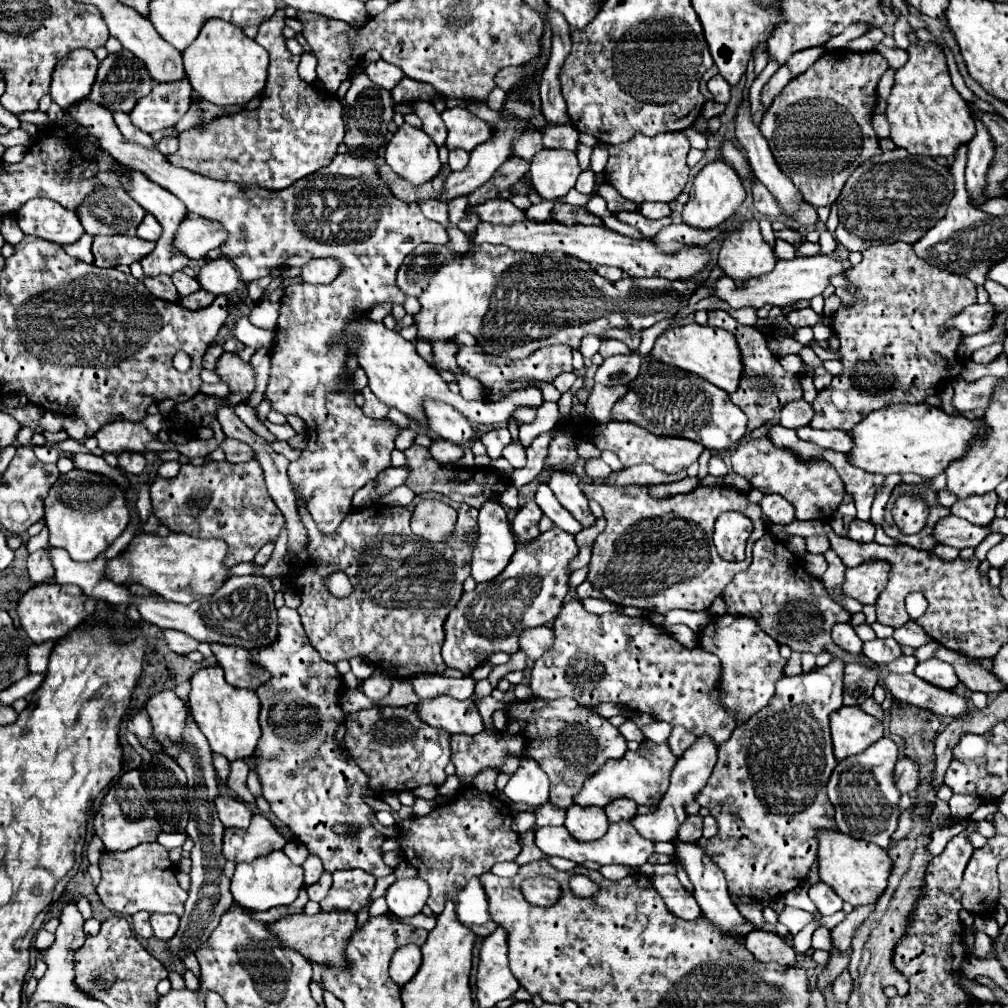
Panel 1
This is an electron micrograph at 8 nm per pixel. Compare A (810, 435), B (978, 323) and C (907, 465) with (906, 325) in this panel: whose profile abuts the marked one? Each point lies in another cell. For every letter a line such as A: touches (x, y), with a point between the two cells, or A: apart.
A: touches (828, 429)
B: touches (960, 310)
C: touches (883, 407)

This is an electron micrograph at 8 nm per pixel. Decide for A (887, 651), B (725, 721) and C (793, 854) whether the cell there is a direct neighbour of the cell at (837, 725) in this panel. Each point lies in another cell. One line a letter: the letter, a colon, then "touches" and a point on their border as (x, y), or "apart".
A: apart
B: apart
C: touches (830, 732)

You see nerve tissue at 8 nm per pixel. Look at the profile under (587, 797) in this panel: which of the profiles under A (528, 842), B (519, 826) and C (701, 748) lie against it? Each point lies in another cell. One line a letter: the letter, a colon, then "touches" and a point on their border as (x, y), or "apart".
A: apart
B: apart
C: touches (668, 784)

